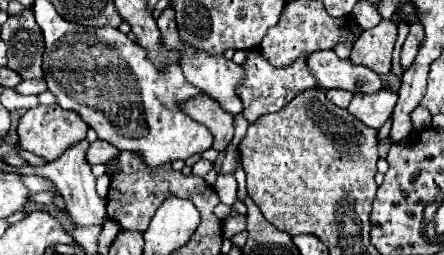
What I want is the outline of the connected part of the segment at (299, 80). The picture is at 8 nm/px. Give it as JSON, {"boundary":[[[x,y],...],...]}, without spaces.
{"boundary":[[[249,51],[247,59],[243,61],[243,69],[245,69],[245,79],[237,85],[235,93],[243,103],[243,115],[249,123],[257,121],[265,113],[281,111],[293,97],[301,95],[301,91],[319,87],[317,79],[313,77],[313,73],[309,73],[309,67],[305,65],[305,57],[299,57],[293,65],[289,65],[285,69],[275,69],[273,65],[269,65],[269,61],[265,61],[261,57],[261,53]]]}

